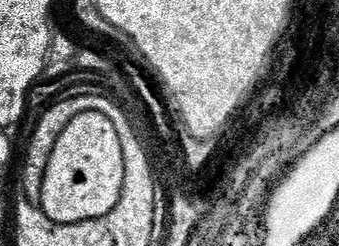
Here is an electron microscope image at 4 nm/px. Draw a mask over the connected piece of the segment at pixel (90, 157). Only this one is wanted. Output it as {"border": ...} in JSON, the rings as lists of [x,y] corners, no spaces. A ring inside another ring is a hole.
{"border":[[[88,111],[74,116],[66,124],[66,132],[58,136],[54,152],[50,152],[50,164],[38,199],[45,216],[61,226],[106,216],[118,204],[118,196],[122,196],[123,147],[117,129],[102,112]]]}

